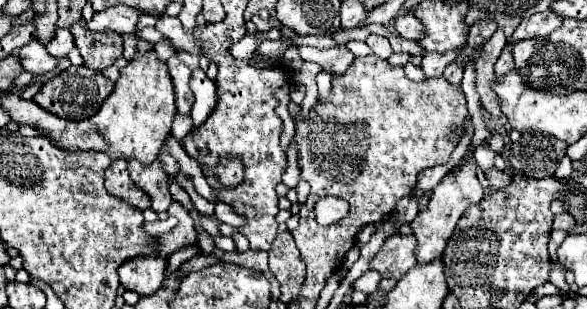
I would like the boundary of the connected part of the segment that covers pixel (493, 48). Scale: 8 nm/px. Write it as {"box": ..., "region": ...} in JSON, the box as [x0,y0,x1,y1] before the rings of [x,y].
{"box":[473,29,507,119],"region":[[[501,29],[495,31],[495,35],[481,47],[481,53],[477,55],[473,67],[477,71],[477,77],[475,77],[475,83],[477,83],[477,91],[479,91],[479,101],[481,101],[481,109],[487,113],[487,117],[491,119],[497,119],[501,117],[501,109],[497,105],[497,97],[493,97],[493,89],[491,89],[491,83],[493,83],[493,77],[495,77],[495,71],[493,71],[493,65],[501,53],[501,49],[507,45],[507,39],[505,39],[505,33]]]}

